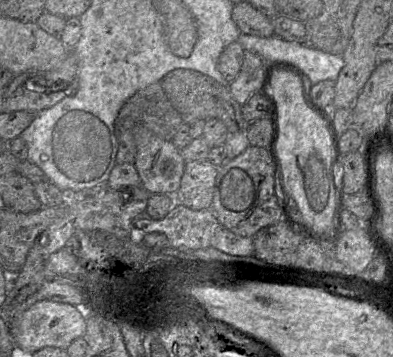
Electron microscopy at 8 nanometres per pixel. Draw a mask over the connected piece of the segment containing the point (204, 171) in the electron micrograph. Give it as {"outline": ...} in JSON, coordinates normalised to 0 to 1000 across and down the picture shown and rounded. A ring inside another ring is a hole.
{"outline":[[[529,448],[473,457],[458,527],[445,543],[448,569],[489,588],[532,588],[552,487]]]}

